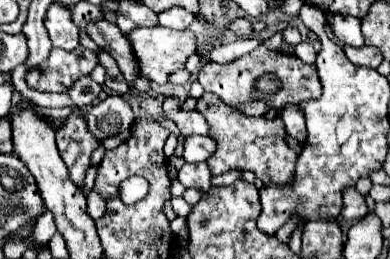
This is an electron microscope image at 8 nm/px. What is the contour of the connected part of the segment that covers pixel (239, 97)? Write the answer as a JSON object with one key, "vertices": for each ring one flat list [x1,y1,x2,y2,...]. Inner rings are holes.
{"vertices":[[259,45,255,51,239,57,231,63,225,63,225,65,219,65,213,61,203,65,199,71,199,83,205,87,205,91,215,93,223,103,227,103,229,107,235,107,237,111,241,111,249,117,261,117,269,109,281,109,287,103,303,103,303,101,321,97,321,83,319,83,315,65,301,63,301,59,297,59,295,55,287,55,281,51,269,51,265,45],[263,73,277,73,281,79,281,89,279,89,279,93,269,95,261,101,251,101,251,93,255,89,255,79,261,77]]}

